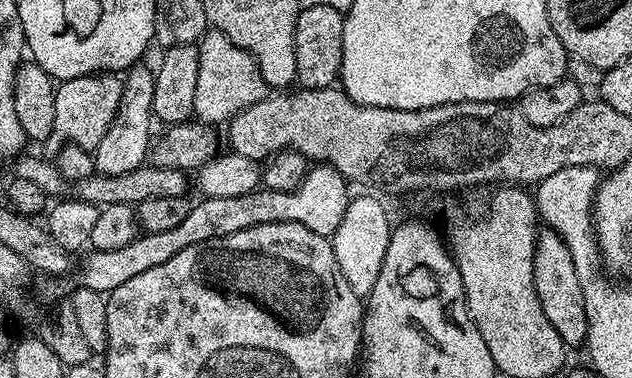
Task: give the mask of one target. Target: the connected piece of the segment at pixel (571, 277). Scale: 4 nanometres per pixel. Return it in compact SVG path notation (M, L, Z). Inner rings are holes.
M540 230L536 234L536 253L534 254L534 286L538 290L538 302L542 302L542 310L554 330L558 330L558 338L569 349L585 343L588 338L588 319L586 318L586 302L584 291L578 282L578 270L574 270L574 258L570 258L570 250L566 242L551 230Z

